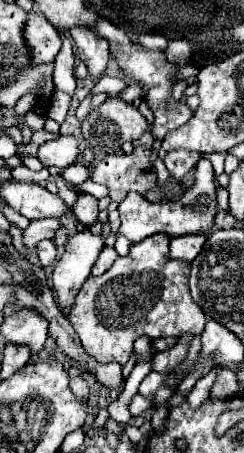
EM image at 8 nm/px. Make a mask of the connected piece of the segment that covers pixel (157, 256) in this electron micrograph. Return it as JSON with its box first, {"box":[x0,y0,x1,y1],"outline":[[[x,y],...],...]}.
{"box":[68,234,206,366],"outline":[[[154,234],[144,242],[132,244],[130,246],[130,256],[126,258],[116,258],[116,262],[110,266],[108,272],[102,276],[90,276],[82,284],[76,298],[73,308],[68,316],[72,323],[84,350],[96,358],[96,362],[118,362],[124,366],[132,354],[132,344],[140,336],[148,336],[150,340],[156,338],[166,338],[166,336],[180,336],[180,334],[202,334],[206,316],[202,308],[192,300],[190,290],[188,290],[188,262],[172,260],[168,258],[168,234]]]}

